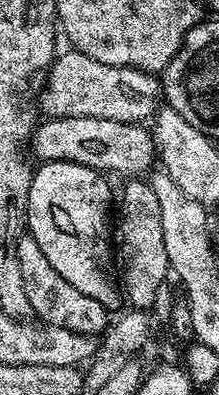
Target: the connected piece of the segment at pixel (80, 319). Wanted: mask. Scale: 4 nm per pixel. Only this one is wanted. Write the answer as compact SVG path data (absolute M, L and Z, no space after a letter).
M24 236L18 245L20 252L20 276L24 276L24 292L28 292L28 304L32 304L35 315L43 323L60 328L68 328L72 332L80 332L91 336L102 336L108 327L108 311L92 296L84 296L77 288L72 288L52 264L48 264L48 256L40 252L40 244L29 236Z

